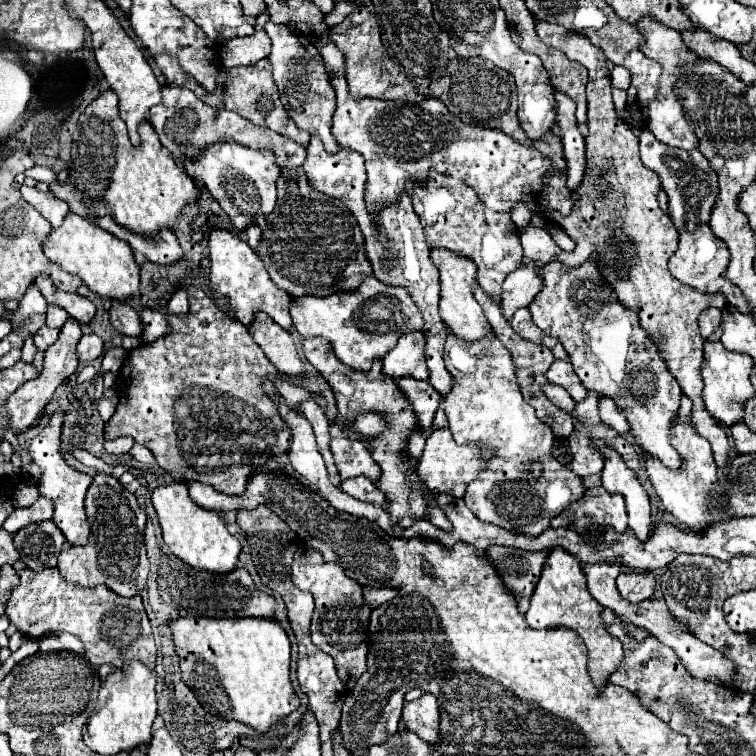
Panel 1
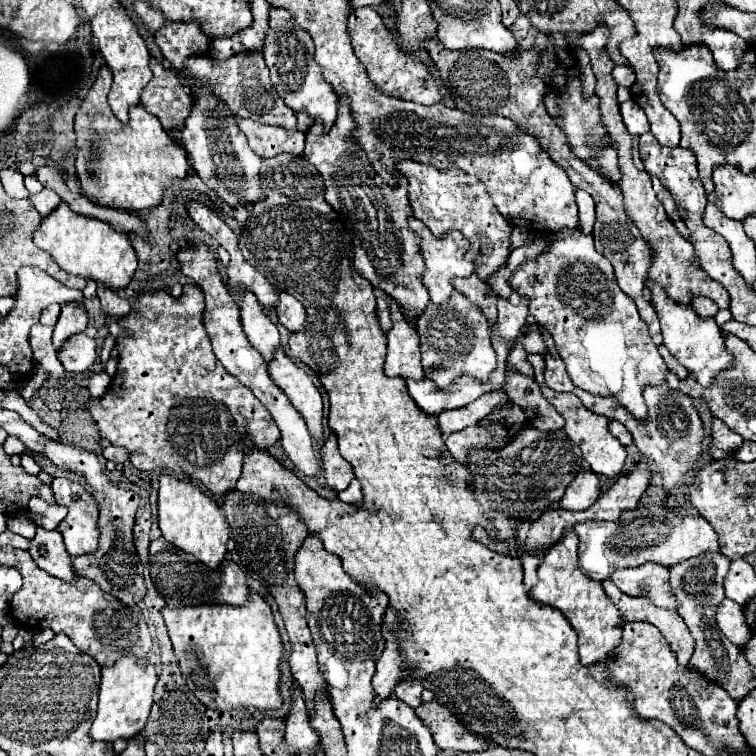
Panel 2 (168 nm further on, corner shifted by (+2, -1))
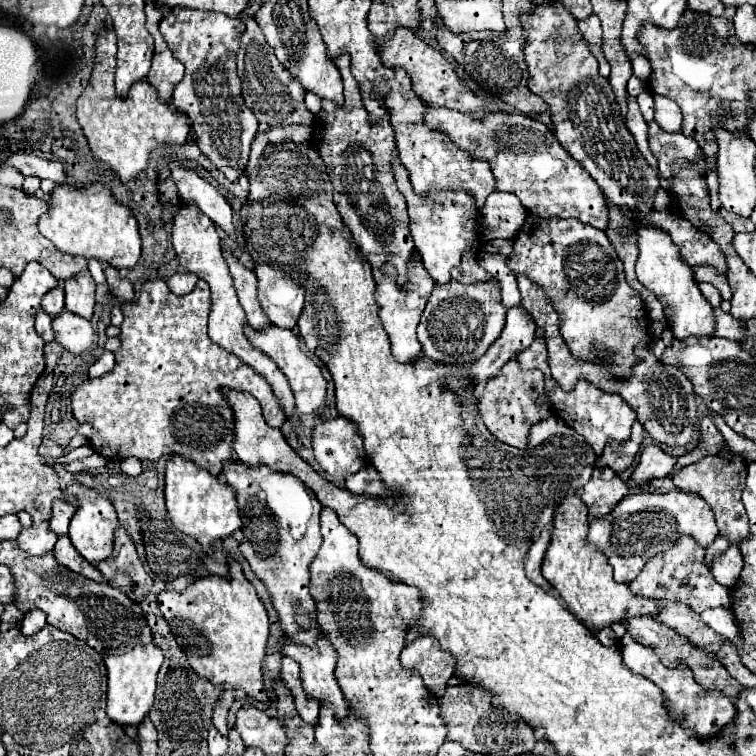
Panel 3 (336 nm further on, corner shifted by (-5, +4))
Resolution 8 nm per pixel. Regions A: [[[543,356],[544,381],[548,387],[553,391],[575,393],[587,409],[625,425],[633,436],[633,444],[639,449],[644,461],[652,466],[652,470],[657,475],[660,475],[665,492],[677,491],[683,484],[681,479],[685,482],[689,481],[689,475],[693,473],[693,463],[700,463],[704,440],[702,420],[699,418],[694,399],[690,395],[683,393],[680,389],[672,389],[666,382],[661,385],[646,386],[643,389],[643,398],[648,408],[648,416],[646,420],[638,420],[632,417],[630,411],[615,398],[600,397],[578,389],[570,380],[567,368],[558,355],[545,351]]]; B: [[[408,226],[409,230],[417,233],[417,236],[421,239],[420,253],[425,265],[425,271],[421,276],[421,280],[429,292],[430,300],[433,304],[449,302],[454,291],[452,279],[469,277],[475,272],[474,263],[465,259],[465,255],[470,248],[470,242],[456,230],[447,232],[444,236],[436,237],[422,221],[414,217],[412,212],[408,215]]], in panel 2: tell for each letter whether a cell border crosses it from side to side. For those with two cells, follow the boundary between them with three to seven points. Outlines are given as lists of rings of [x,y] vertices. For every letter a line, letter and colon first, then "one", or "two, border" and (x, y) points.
A: one
B: one

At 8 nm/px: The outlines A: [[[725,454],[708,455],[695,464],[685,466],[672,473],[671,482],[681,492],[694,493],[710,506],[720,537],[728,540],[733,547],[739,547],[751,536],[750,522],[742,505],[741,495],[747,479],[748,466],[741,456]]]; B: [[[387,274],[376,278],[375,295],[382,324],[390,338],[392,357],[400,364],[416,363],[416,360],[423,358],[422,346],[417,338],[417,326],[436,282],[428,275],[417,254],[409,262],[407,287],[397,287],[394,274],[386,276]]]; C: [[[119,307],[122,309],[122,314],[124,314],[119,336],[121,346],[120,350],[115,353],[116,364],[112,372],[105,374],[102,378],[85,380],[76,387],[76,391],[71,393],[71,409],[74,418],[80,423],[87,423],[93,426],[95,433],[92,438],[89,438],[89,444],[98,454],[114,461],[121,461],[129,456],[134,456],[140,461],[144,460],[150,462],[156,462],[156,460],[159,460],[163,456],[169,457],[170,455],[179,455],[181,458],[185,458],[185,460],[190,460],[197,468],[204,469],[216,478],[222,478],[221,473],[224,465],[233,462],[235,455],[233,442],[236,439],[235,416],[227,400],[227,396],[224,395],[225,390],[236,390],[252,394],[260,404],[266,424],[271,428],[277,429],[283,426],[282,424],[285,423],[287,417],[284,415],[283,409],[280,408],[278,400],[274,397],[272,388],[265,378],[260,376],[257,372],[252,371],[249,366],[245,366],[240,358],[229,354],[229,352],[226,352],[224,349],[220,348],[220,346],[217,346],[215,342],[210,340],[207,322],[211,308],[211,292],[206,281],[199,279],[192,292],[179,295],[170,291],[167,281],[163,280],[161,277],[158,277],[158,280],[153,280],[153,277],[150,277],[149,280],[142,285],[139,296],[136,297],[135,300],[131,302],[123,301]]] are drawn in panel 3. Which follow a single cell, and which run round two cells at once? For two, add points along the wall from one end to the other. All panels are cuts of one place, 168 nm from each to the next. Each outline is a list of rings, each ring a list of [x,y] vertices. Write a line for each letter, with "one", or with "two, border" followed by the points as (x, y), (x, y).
A: one
B: one
C: one

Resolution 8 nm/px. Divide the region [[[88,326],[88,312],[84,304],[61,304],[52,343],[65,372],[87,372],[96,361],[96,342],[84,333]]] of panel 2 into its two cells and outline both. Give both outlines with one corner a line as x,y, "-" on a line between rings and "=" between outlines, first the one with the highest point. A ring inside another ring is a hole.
61,304
60,315
52,335
52,343
59,350
73,334
84,332
88,327
88,312
84,304
=
84,332
73,334
57,350
57,358
65,372
87,372
97,358
96,342

